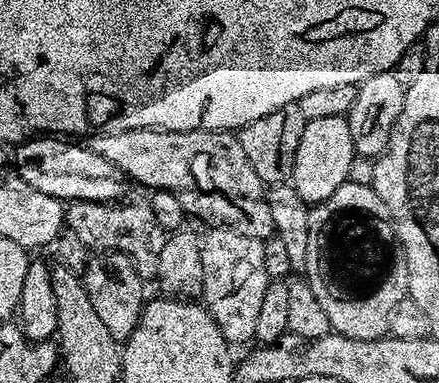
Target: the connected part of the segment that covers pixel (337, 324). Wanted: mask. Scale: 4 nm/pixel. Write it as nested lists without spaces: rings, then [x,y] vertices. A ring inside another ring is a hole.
[[[351,178],[345,184],[341,184],[328,199],[319,204],[313,205],[310,209],[310,217],[308,218],[308,254],[306,255],[306,268],[309,271],[314,271],[311,276],[308,276],[308,283],[312,286],[312,294],[316,294],[317,300],[320,301],[320,306],[324,309],[324,314],[328,314],[328,322],[331,329],[338,332],[342,336],[348,338],[356,338],[357,340],[381,340],[387,335],[390,330],[390,319],[396,310],[396,306],[400,306],[402,300],[407,299],[410,283],[408,282],[408,262],[406,255],[402,249],[402,244],[399,242],[398,231],[393,220],[388,214],[388,206],[384,206],[384,202],[380,202],[380,194],[376,194],[376,190],[369,184],[361,184],[357,178]],[[321,268],[330,268],[330,272],[334,276],[343,276],[346,280],[322,280],[322,276],[318,271]]]

